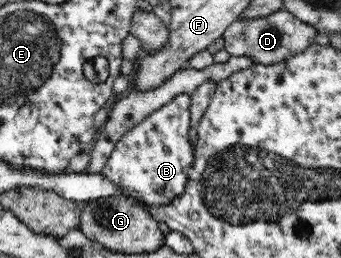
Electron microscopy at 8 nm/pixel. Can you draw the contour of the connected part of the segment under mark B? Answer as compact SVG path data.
M180 94L119 139L102 174L123 187L130 196L141 198L150 206L169 204L183 192L194 166L193 148L189 145L189 121L190 95Z

